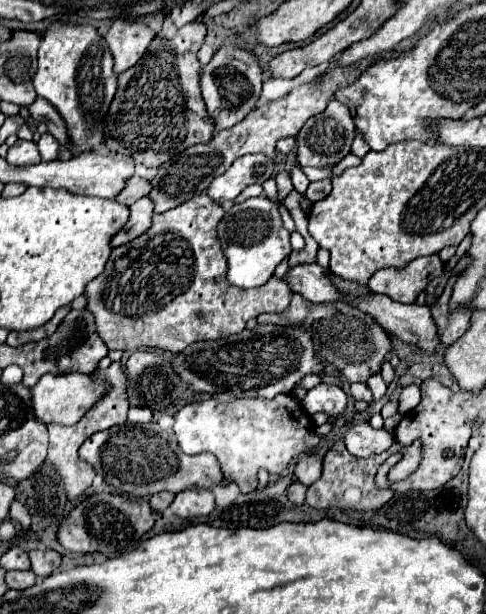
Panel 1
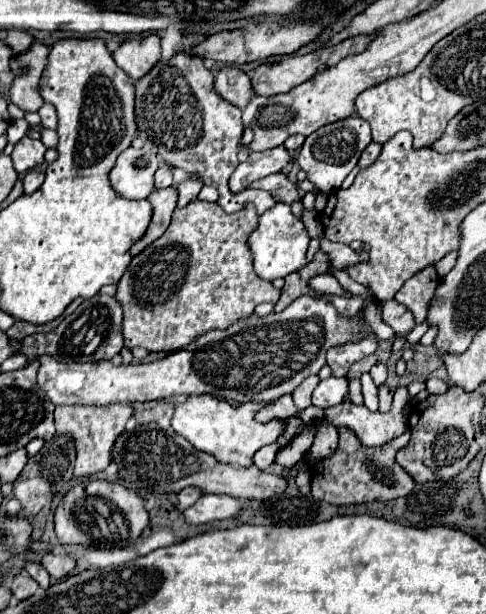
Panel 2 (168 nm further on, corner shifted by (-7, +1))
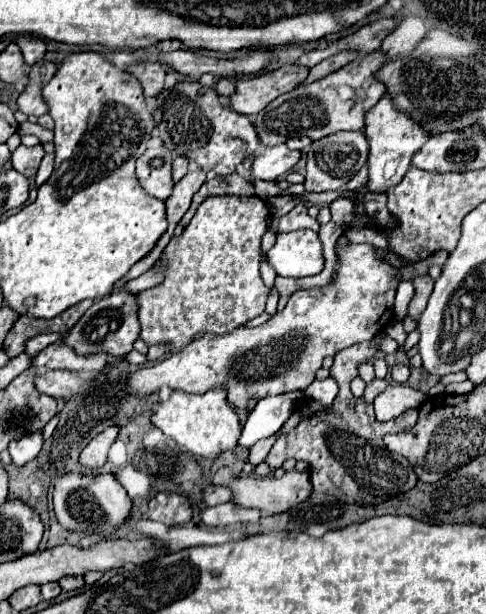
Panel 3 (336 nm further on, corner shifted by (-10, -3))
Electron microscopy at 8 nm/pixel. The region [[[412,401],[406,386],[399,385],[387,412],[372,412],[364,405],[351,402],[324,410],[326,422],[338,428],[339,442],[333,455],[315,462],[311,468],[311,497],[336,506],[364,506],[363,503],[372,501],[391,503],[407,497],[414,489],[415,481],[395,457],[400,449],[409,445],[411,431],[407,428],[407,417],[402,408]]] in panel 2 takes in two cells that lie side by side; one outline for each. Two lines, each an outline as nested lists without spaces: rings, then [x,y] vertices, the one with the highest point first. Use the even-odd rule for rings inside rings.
[[[399,385],[394,392],[391,409],[387,412],[380,412],[380,410],[372,412],[364,405],[358,406],[351,402],[344,402],[341,405],[335,405],[335,407],[329,407],[324,410],[325,420],[327,423],[334,425],[334,427],[344,427],[353,430],[363,447],[380,447],[387,441],[392,441],[395,437],[399,437],[399,435],[405,433],[407,429],[407,417],[403,415],[402,408],[412,401],[413,399],[409,396],[406,386]]]
[[[341,427],[336,452],[323,461],[315,462],[311,468],[311,497],[336,506],[364,506],[363,503],[380,501],[391,503],[395,499],[407,497],[414,489],[415,481],[396,461],[400,449],[409,445],[411,431],[387,441],[380,447],[366,448],[356,437],[353,430]]]

